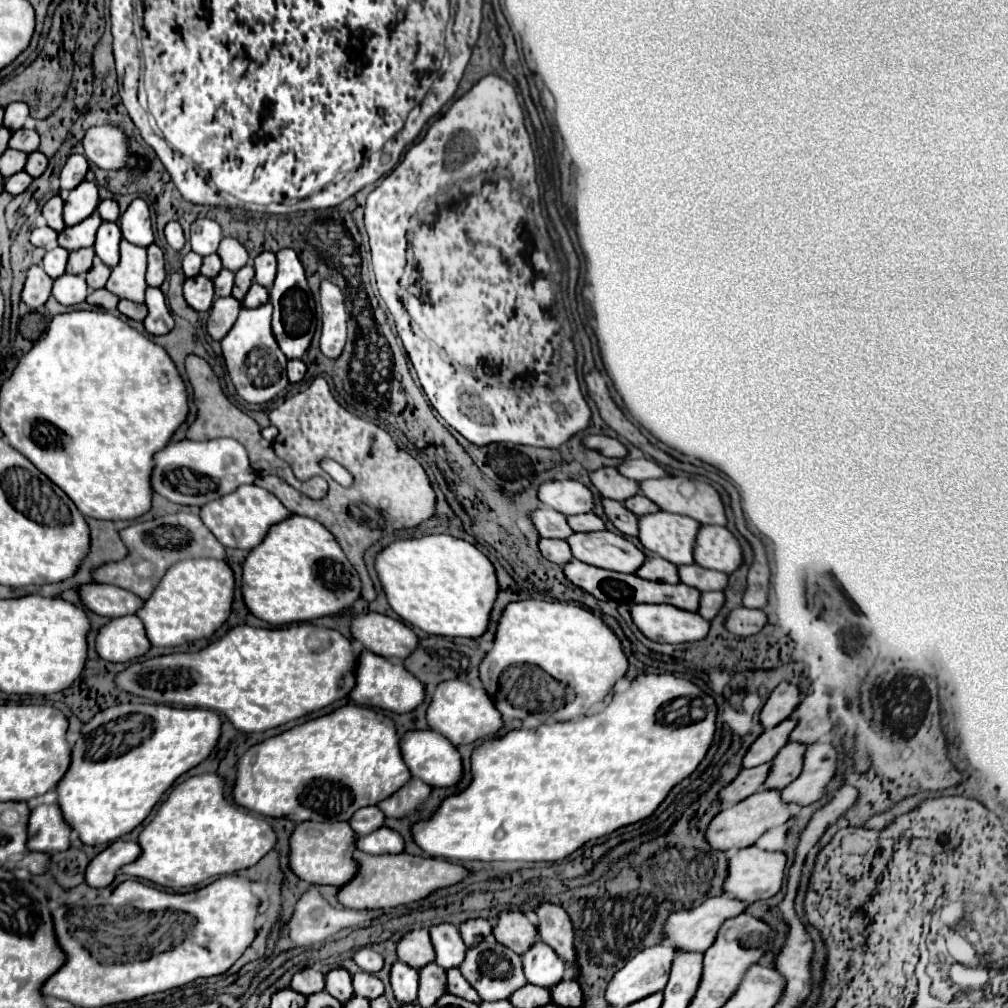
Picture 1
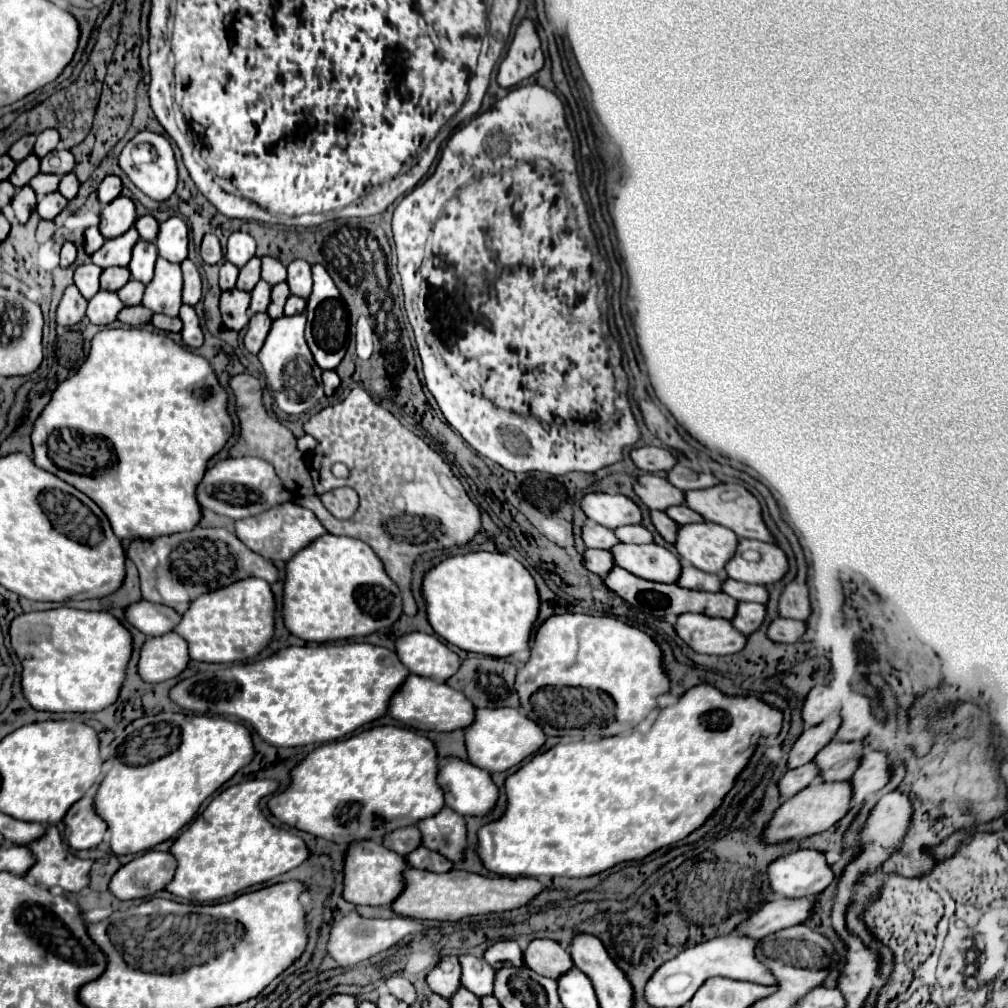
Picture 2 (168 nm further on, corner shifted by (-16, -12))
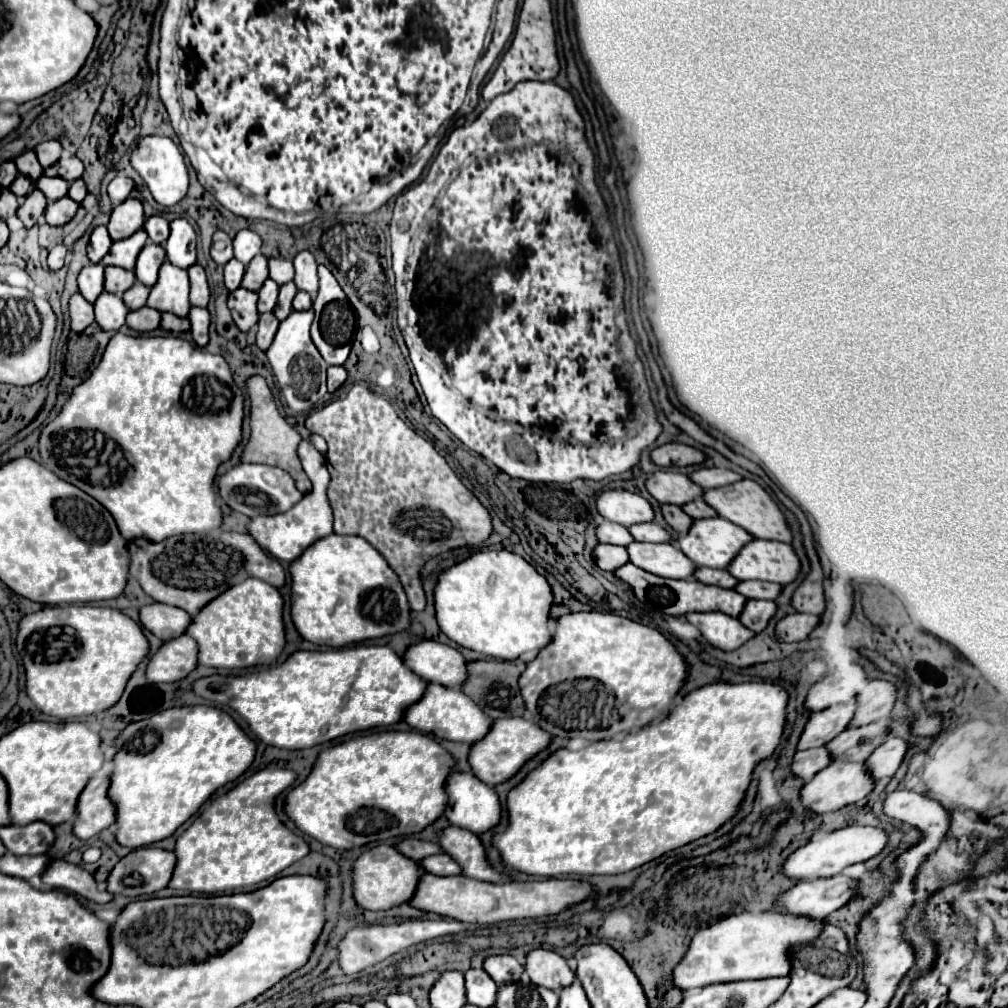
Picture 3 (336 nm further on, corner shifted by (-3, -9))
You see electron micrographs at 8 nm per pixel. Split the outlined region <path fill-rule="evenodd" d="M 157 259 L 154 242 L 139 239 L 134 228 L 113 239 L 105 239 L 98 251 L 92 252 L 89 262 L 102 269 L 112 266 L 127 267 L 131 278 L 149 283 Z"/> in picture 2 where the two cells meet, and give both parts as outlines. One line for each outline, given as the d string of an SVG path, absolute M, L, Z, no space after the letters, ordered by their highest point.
M134 228L128 229L113 239L105 239L102 247L90 254L89 262L102 269L112 266L127 267L131 249L137 240L139 240L139 236Z
M137 240L131 249L127 270L131 278L141 281L143 284L149 283L153 277L153 267L157 259L157 249L154 242Z

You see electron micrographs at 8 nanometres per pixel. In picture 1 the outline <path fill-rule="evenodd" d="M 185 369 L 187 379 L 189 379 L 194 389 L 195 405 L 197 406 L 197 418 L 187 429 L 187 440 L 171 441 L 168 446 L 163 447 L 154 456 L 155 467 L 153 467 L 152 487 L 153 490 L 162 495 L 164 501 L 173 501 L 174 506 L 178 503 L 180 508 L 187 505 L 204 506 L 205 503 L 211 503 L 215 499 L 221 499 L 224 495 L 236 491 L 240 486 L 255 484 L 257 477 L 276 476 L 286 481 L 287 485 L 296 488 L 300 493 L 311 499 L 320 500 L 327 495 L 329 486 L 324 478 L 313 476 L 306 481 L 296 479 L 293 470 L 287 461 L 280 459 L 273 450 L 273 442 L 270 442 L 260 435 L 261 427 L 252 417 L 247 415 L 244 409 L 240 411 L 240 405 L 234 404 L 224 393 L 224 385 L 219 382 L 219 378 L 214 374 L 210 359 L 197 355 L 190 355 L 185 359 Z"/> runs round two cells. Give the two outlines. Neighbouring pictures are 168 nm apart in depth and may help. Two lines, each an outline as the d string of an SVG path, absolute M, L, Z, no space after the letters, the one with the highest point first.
M190 355L185 359L185 369L187 379L189 379L194 389L195 405L197 406L197 418L187 429L187 440L191 441L209 441L217 438L232 438L240 442L247 450L250 466L259 477L276 476L286 481L287 485L296 488L300 493L311 499L320 500L327 495L329 486L324 478L313 476L306 481L296 479L293 470L287 461L280 459L273 450L273 442L270 442L260 435L261 427L252 417L247 415L244 409L240 411L240 405L234 404L224 393L224 385L219 382L219 378L214 374L210 359L197 355Z
M217 438L209 441L171 441L154 456L152 487L162 495L164 501L178 503L180 508L187 505L204 506L215 499L236 491L240 486L255 484L258 475L250 466L247 450L232 438Z

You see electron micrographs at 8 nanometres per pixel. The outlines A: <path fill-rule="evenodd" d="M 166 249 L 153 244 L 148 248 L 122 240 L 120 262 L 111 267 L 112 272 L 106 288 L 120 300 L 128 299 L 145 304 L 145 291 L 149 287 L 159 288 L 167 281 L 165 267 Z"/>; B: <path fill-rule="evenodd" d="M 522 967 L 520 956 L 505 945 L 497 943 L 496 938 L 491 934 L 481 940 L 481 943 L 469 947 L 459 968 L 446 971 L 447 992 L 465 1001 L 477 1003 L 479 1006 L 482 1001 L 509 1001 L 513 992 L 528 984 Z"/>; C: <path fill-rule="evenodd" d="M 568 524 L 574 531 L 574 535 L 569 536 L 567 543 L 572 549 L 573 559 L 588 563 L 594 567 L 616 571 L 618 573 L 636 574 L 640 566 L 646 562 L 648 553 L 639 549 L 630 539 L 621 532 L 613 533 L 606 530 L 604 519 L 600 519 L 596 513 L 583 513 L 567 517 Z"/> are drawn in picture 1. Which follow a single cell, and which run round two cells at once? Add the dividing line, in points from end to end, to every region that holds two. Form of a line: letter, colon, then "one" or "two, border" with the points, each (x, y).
A: two, border (147, 248), (147, 264), (144, 279), (149, 285)
B: two, border (459, 968), (460, 974), (482, 1000)
C: two, border (605, 530), (589, 531), (574, 532)

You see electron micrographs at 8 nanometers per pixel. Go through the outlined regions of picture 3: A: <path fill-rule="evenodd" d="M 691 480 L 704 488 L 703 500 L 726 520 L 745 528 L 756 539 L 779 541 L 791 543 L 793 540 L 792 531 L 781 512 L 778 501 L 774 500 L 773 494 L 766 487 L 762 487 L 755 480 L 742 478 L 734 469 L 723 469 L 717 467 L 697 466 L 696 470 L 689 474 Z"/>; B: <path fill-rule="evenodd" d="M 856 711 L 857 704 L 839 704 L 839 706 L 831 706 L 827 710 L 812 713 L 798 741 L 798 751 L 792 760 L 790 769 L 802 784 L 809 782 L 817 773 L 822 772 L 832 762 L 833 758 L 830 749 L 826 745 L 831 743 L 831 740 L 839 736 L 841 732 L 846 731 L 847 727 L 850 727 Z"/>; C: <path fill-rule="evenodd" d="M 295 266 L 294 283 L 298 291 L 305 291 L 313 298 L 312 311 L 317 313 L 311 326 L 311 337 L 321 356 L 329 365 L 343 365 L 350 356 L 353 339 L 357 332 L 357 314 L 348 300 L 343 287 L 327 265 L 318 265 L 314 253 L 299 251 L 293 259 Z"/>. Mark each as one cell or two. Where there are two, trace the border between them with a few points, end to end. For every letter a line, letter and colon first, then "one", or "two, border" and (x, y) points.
A: two, border (744, 479), (724, 485), (704, 490)
B: two, border (825, 746), (803, 748), (798, 751)
C: two, border (318, 265), (318, 292), (312, 297)

